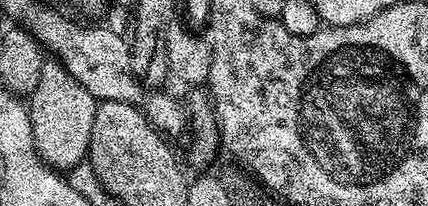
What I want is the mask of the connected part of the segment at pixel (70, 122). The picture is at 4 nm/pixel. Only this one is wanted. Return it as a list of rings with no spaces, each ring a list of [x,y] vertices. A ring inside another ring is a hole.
[[[46,60],[38,88],[34,88],[26,102],[32,125],[32,145],[47,166],[57,172],[67,172],[85,161],[94,128],[98,101],[66,70],[59,60]]]

